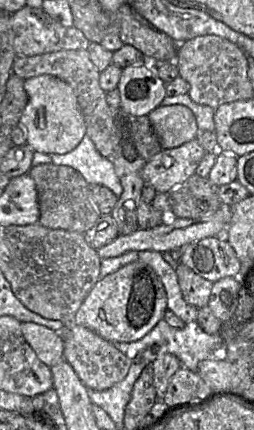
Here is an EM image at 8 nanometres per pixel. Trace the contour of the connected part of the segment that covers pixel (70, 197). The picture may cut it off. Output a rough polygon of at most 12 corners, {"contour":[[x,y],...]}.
{"contour":[[32,166],[42,226],[85,233],[100,217],[74,168]]}

